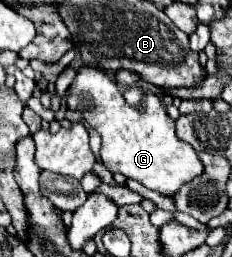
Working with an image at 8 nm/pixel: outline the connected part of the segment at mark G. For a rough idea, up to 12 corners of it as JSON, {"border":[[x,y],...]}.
{"border":[[80,66],[66,104],[100,160],[162,196],[204,170],[158,96],[140,112]]}

